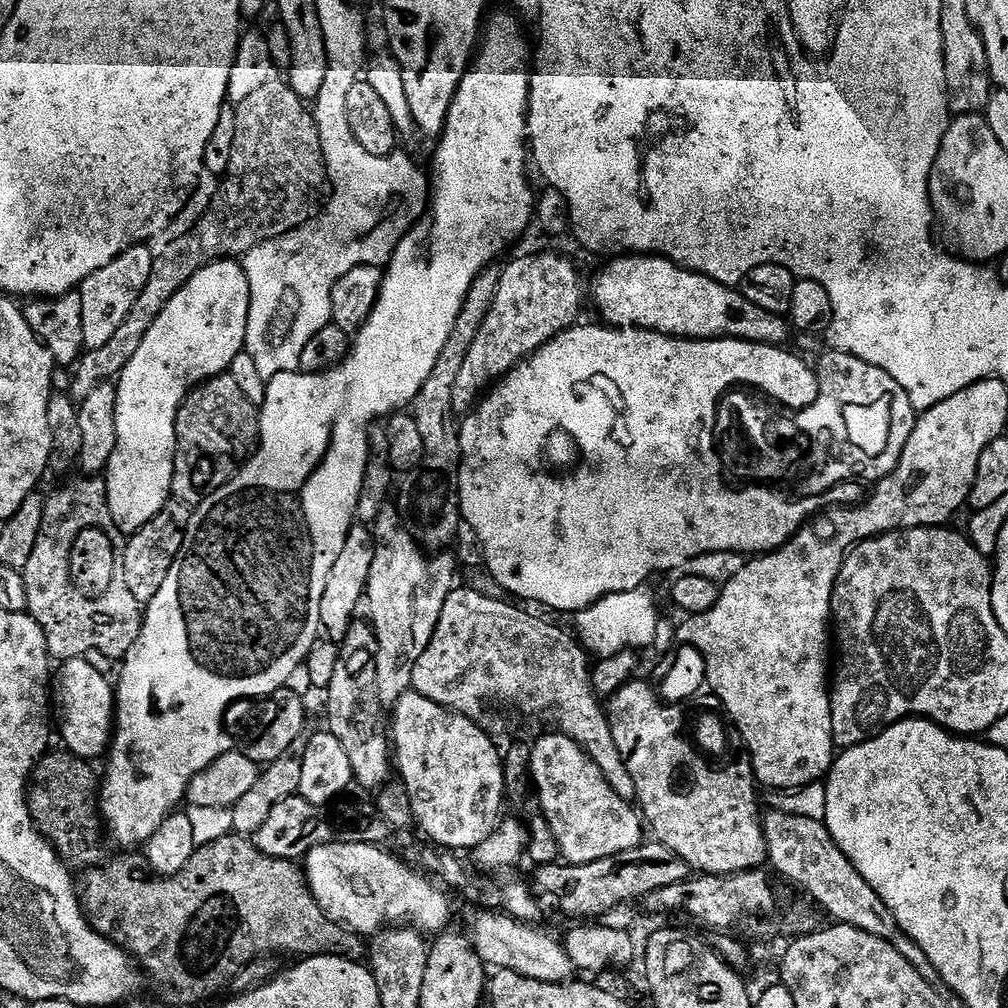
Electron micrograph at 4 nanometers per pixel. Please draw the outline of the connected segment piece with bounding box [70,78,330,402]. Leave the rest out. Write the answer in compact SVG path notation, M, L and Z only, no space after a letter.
M274 78L267 82L266 86L259 87L250 98L235 105L234 111L236 129L230 137L234 154L229 172L222 180L224 185L217 190L212 205L207 205L203 209L203 215L196 221L195 227L185 231L181 240L174 241L164 253L156 256L150 282L146 282L146 290L142 290L138 302L134 302L134 310L130 310L126 322L122 322L122 326L118 328L118 334L114 334L114 338L106 346L85 351L80 357L72 378L70 395L73 400L82 402L87 396L94 394L98 386L115 381L119 377L130 358L138 354L142 338L146 338L150 326L154 326L158 314L162 314L170 298L174 298L174 294L178 294L178 290L182 290L182 286L186 286L186 282L190 282L190 278L194 278L194 274L198 274L198 270L202 270L206 262L243 258L262 242L270 242L274 238L290 234L296 228L303 228L304 225L312 223L321 211L330 181L328 167L322 154L316 117L313 109L293 90L287 79Z

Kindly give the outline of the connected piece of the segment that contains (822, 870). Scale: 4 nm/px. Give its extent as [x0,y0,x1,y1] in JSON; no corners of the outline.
[762,810,940,982]

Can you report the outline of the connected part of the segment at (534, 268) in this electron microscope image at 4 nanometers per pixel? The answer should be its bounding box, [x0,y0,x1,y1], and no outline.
[454,252,586,413]

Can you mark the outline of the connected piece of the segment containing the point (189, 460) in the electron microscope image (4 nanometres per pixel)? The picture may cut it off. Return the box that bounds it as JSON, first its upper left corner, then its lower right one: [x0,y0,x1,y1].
[172,374,260,506]

